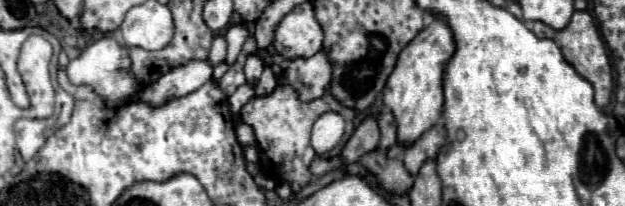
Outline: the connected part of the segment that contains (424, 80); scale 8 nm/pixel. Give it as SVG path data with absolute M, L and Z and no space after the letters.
M435 18L425 26L399 54L395 70L387 78L383 90L383 102L391 108L397 120L397 138L405 146L415 142L425 130L435 126L441 120L443 112L443 72L449 58L455 52L455 40L449 24L441 18Z

